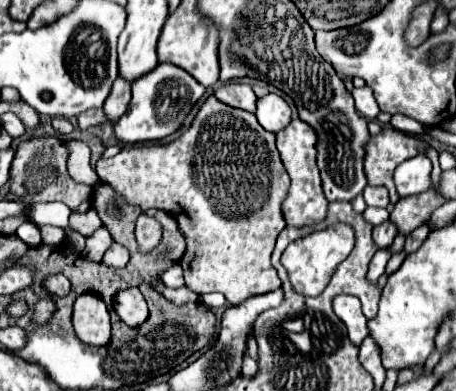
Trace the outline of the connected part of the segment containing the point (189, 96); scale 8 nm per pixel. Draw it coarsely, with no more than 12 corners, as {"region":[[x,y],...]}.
{"region":[[175,65],[133,85],[123,143],[173,135],[205,87]]}

